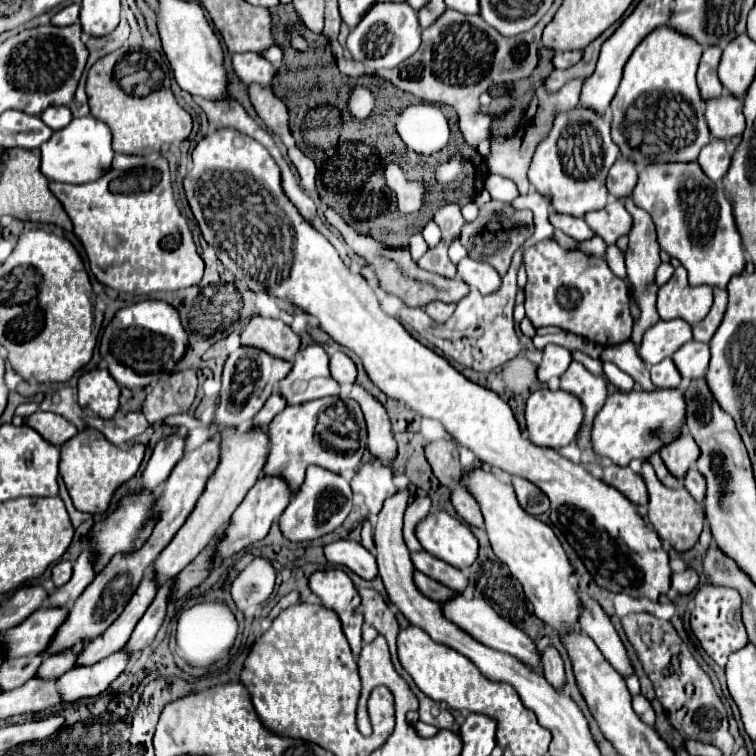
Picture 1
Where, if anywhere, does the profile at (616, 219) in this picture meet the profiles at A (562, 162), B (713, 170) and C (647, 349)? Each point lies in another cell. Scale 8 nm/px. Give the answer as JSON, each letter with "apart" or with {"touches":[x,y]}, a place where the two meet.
{"A":{"touches":[597,209]},"B":"apart","C":"apart"}

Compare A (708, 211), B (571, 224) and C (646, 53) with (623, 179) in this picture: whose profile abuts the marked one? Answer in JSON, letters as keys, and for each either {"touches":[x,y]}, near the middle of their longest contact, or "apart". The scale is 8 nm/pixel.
{"A":{"touches":[636,182]},"B":"apart","C":{"touches":[629,161]}}

